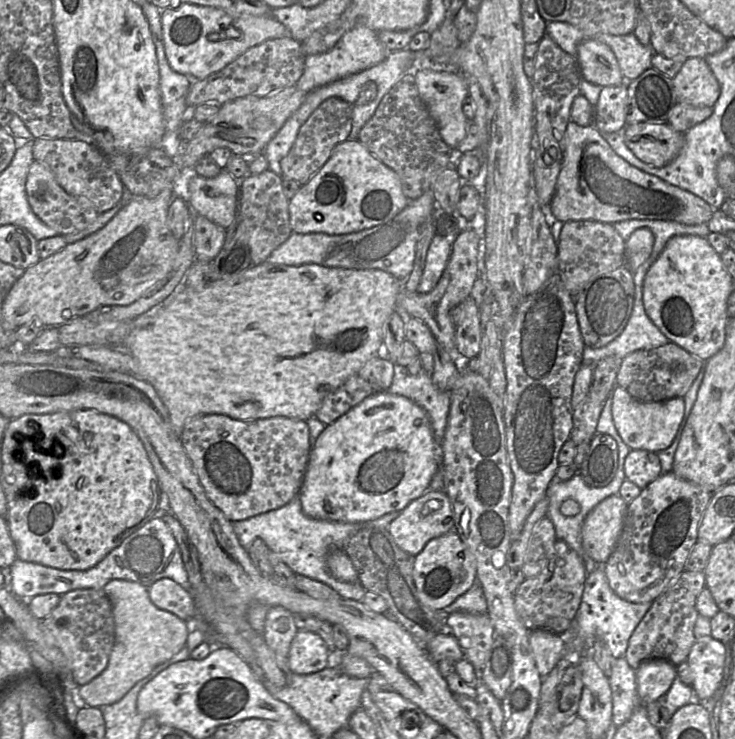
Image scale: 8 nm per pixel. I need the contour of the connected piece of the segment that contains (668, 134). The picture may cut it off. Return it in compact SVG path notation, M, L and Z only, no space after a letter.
M668 123L627 124L622 131L627 147L641 161L654 167L669 164L680 152L684 135Z

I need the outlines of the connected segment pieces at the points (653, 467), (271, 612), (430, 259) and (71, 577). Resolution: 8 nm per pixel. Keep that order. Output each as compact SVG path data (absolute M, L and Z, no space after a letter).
M630 450L625 458L624 472L626 480L644 489L662 475L658 454L647 450Z
M282 606L268 608L263 637L266 644L278 655L287 657L291 642L297 632L293 614Z
M435 234L427 250L423 273L418 285L419 293L434 289L446 268L452 251L452 241Z
M153 518L127 537L94 567L87 570L61 570L19 558L11 565L11 592L22 601L48 593L60 596L77 589L103 589L114 579L138 582L149 588L161 578L170 578L191 594L191 585L184 567L180 548L163 518Z

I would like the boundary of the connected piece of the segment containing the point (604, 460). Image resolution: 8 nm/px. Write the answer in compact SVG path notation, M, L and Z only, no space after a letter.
M596 433L580 466L579 473L592 487L605 487L614 478L618 466L618 446L608 434Z

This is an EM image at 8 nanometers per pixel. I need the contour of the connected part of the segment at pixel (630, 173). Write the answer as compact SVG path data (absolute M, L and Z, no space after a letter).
M572 120L564 134L565 156L556 183L555 194L547 207L550 218L561 221L591 220L614 224L625 220L664 220L684 225L705 224L713 216L714 208L698 196L671 185L657 176L632 166L618 156L594 126L579 126Z

